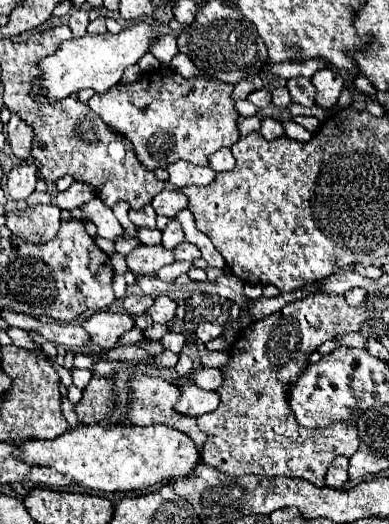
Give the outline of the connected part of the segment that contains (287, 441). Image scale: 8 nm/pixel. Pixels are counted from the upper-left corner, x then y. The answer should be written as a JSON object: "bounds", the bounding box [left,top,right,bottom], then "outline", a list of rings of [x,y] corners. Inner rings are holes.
{"bounds":[197,294,367,488],"outline":[[[315,294],[307,296],[299,302],[287,304],[283,310],[257,320],[241,330],[237,340],[233,342],[229,354],[231,360],[221,368],[223,372],[223,384],[215,390],[221,398],[221,404],[203,416],[197,418],[199,430],[207,436],[201,454],[203,462],[221,470],[223,474],[231,476],[243,476],[243,474],[255,474],[255,476],[285,476],[285,478],[303,478],[319,488],[325,486],[325,472],[333,458],[347,456],[351,458],[359,446],[357,438],[357,418],[359,412],[351,412],[351,418],[347,422],[333,422],[327,428],[303,428],[289,406],[289,390],[297,384],[299,376],[307,368],[309,356],[325,342],[335,340],[339,334],[345,332],[359,332],[363,328],[363,322],[367,320],[367,306],[349,306],[341,294]]]}

